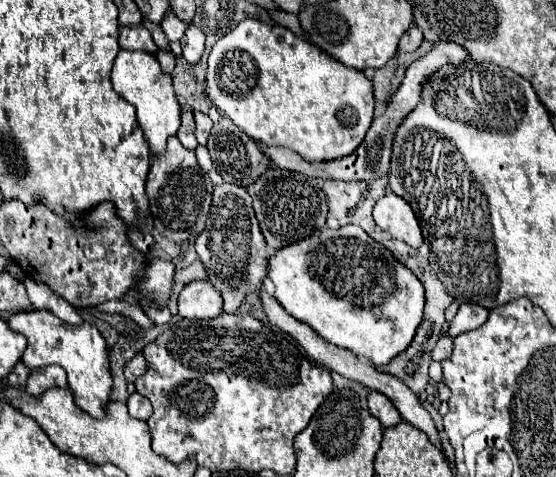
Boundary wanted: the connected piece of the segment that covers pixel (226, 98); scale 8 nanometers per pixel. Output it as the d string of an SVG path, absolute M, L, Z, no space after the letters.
M245 19L241 21L231 33L227 33L225 37L221 37L215 47L211 49L209 53L209 69L207 69L207 83L205 83L205 91L203 91L205 99L209 101L209 105L217 107L219 115L221 117L227 117L231 119L243 133L247 133L251 139L255 139L257 143L261 145L267 145L267 147L287 147L295 153L299 153L303 159L307 161L333 161L333 159L341 159L345 155L351 155L359 143L363 141L369 125L371 125L371 119L373 119L373 107L375 107L375 101L373 101L373 83L365 77L363 71L357 71L357 69L349 69L345 67L343 63L339 63L337 59L329 57L327 53L323 53L321 49L317 49L315 45L299 39L293 31L289 31L287 27L281 27L281 25L267 25L259 19Z

